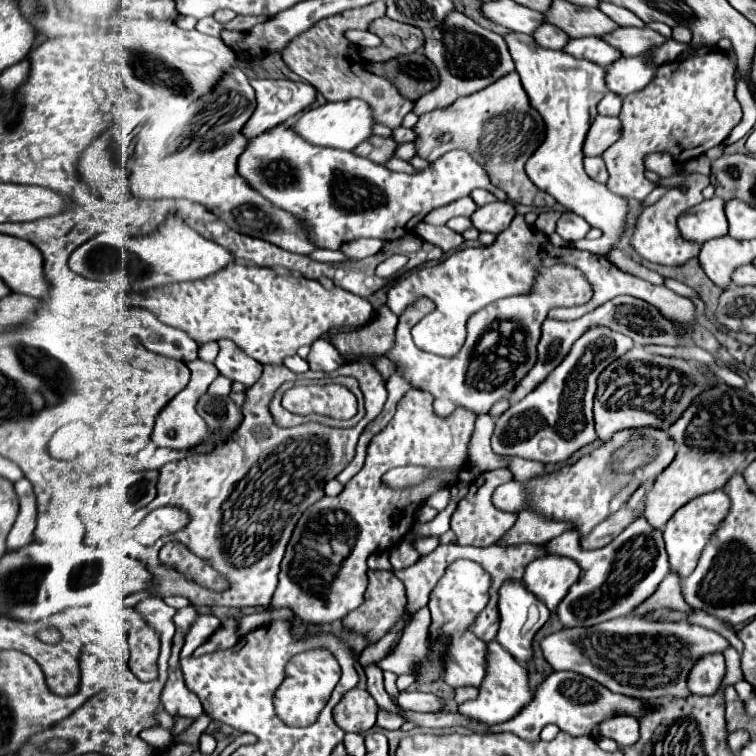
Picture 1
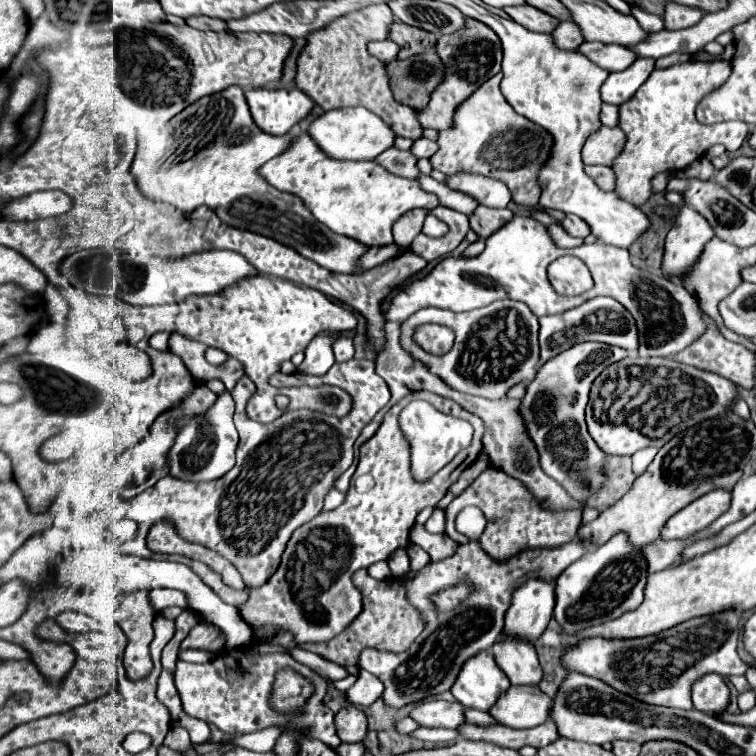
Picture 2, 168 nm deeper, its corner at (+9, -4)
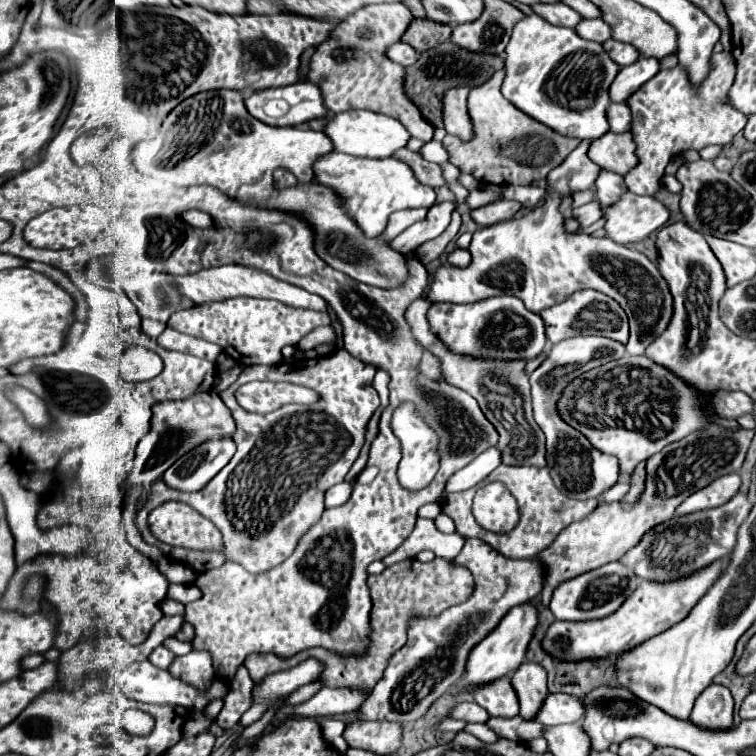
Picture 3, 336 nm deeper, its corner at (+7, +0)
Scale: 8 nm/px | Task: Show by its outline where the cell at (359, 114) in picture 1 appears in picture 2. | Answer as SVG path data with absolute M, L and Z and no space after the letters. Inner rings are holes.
M361 106L359 108L335 108L335 110L321 114L309 124L307 134L317 142L317 146L327 156L335 160L373 160L375 156L379 156L379 152L383 152L385 148L391 148L393 138L395 138L391 128L387 128L387 124L379 116L375 116L373 112Z

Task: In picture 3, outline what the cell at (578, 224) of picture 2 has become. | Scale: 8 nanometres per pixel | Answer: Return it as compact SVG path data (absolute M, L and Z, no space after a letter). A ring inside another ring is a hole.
M593 200L593 202L585 204L585 206L575 208L575 210L573 210L573 216L575 216L575 220L579 220L579 224L581 224L583 228L587 228L587 226L591 226L595 220L599 220L599 218L603 216L603 214L601 214L601 204L599 204L597 200Z

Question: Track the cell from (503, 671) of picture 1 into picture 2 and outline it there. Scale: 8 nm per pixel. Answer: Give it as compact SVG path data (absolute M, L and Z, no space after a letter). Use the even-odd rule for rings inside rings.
M509 686L489 708L489 714L509 728L533 728L547 720L549 708L551 698L537 686Z

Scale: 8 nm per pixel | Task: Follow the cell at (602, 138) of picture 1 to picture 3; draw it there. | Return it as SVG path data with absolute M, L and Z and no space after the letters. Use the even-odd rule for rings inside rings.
M607 132L605 136L591 142L589 158L603 170L611 170L625 176L637 164L633 136L629 132L625 134Z

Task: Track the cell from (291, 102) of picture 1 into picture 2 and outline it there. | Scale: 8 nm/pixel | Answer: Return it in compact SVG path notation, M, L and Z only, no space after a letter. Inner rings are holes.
M249 88L245 98L255 124L273 136L287 134L291 126L303 120L313 108L313 102L307 98L307 94L297 88Z

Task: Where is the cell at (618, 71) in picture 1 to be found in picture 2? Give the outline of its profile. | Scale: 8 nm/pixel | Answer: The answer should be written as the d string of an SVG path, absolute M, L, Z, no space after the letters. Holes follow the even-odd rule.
M637 58L629 68L609 74L605 84L601 86L603 102L617 106L627 102L639 90L639 86L649 78L653 70L655 70L653 58Z

